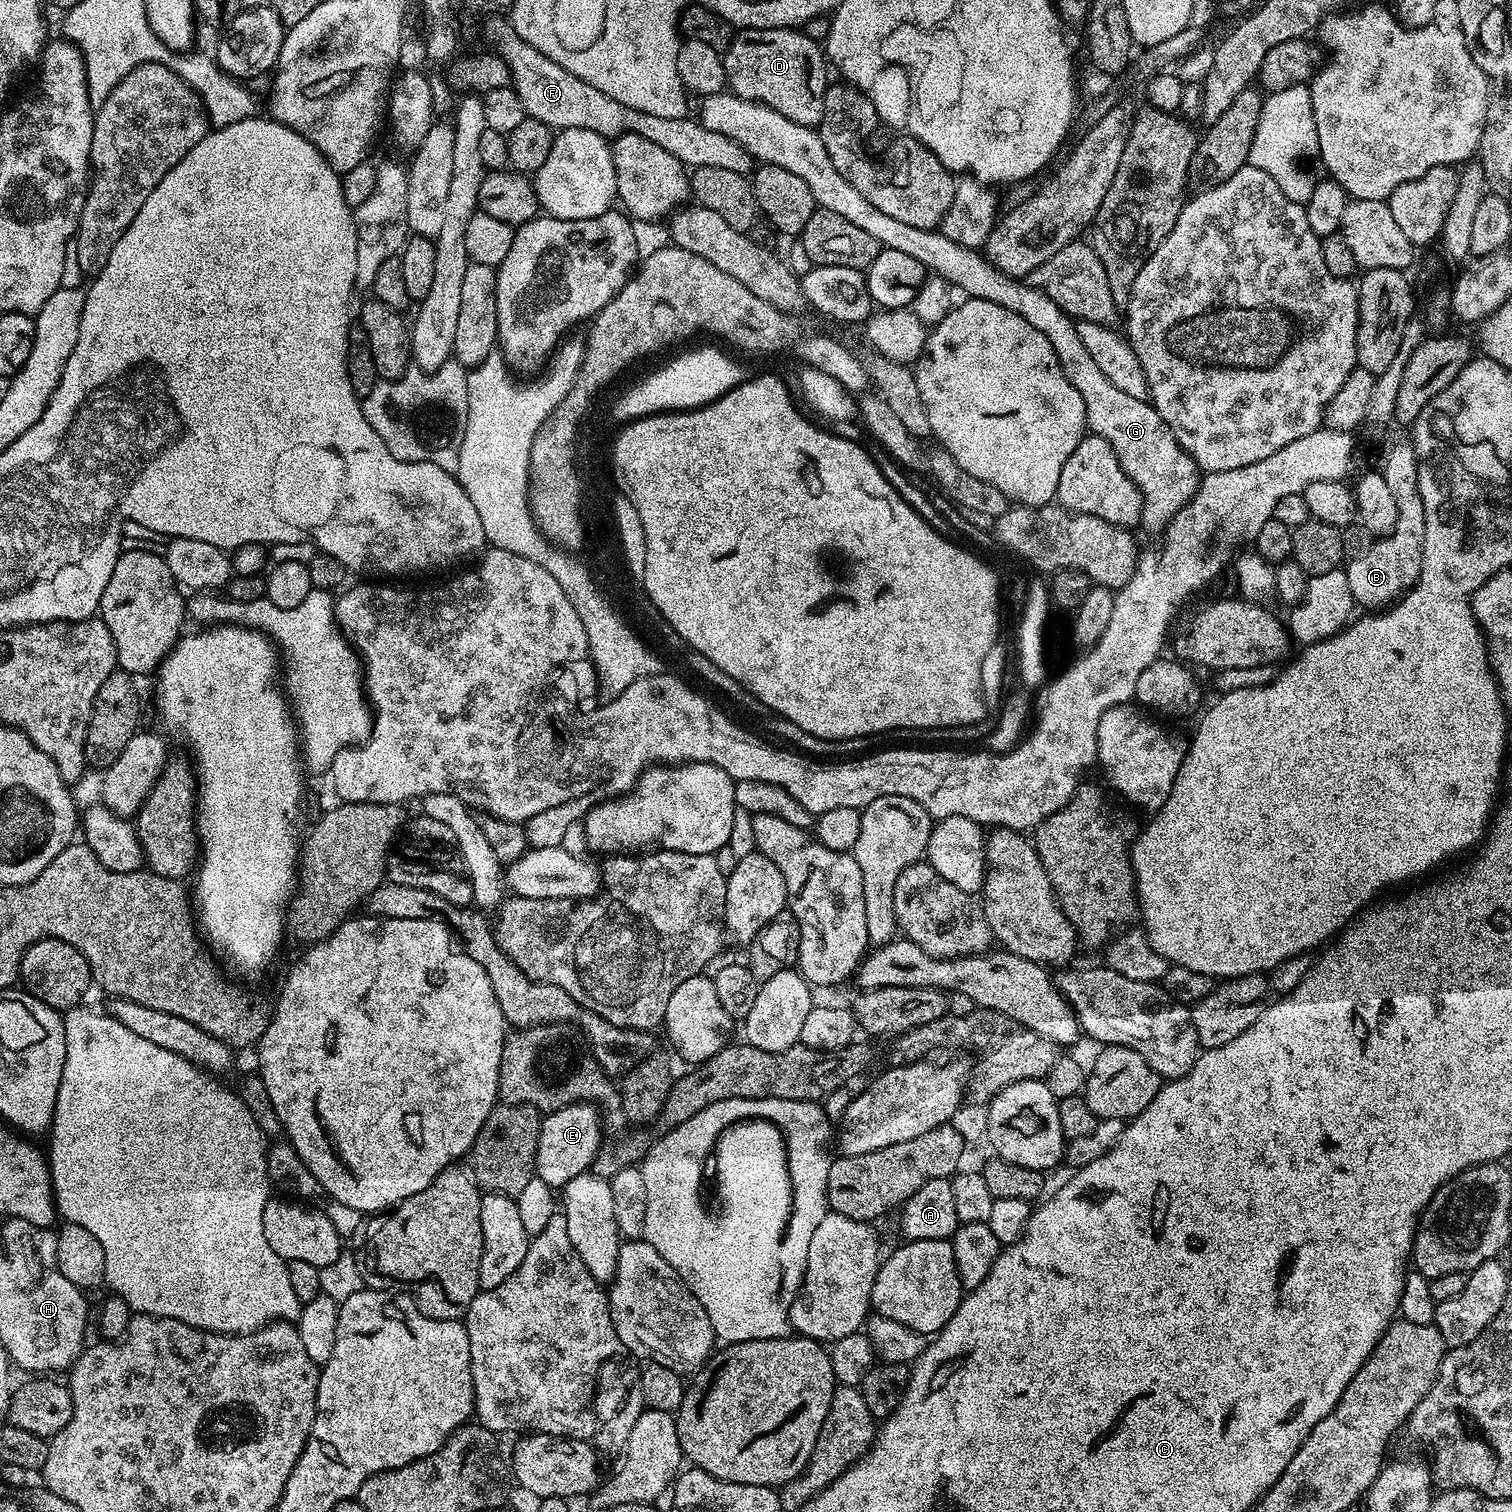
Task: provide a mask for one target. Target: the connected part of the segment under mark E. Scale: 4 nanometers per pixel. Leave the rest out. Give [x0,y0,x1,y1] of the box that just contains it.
[535,1104,602,1190]

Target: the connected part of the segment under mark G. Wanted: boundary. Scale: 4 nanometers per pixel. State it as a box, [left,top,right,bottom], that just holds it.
[698,90,1202,534]

